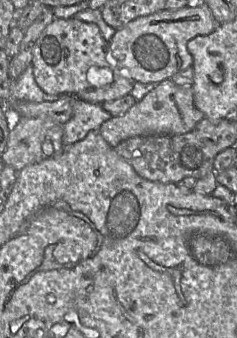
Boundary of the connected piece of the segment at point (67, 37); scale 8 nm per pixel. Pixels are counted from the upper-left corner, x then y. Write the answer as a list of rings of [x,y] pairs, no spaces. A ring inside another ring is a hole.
[[[55,18],[38,38],[32,67],[37,85],[50,95],[71,95],[93,104],[102,104],[130,94],[134,83],[122,73],[109,57],[110,42],[106,41],[95,23],[76,18]]]

